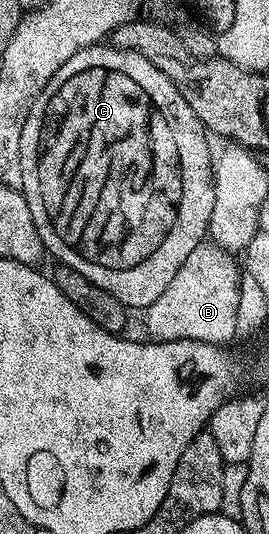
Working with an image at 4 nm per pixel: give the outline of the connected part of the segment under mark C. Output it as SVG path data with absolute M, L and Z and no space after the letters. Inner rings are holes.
M99 42L89 48L81 48L44 86L44 90L32 102L28 122L24 122L24 135L20 137L20 166L24 166L24 182L20 191L26 195L28 210L32 210L32 222L36 222L36 230L42 239L42 247L58 259L59 265L76 270L76 274L84 274L88 282L100 286L100 290L108 290L112 298L116 298L127 310L145 310L168 290L168 284L176 275L176 270L187 261L188 254L207 239L210 231L210 219L214 209L214 165L212 151L208 141L206 128L192 114L192 106L184 102L184 94L176 90L170 76L164 70L156 70L148 58L130 48L116 48Z

